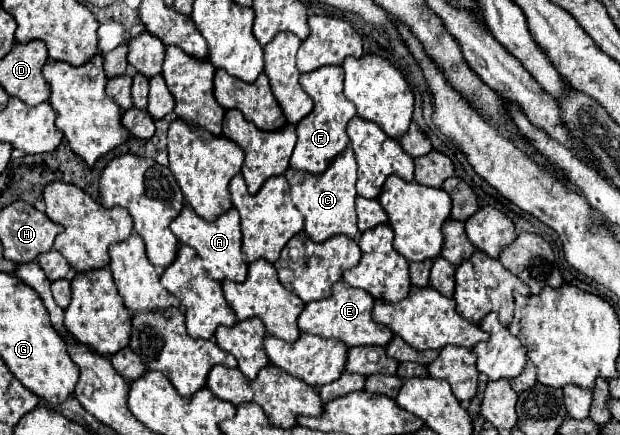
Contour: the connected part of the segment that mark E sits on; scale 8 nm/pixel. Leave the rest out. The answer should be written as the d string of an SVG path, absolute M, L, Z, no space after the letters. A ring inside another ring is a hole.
M338 280L332 288L330 298L308 302L304 312L298 318L298 326L304 334L316 334L322 338L336 338L348 346L358 346L358 342L374 342L372 346L386 346L392 340L392 330L384 324L376 324L372 320L372 296L366 290L354 288L344 280Z

